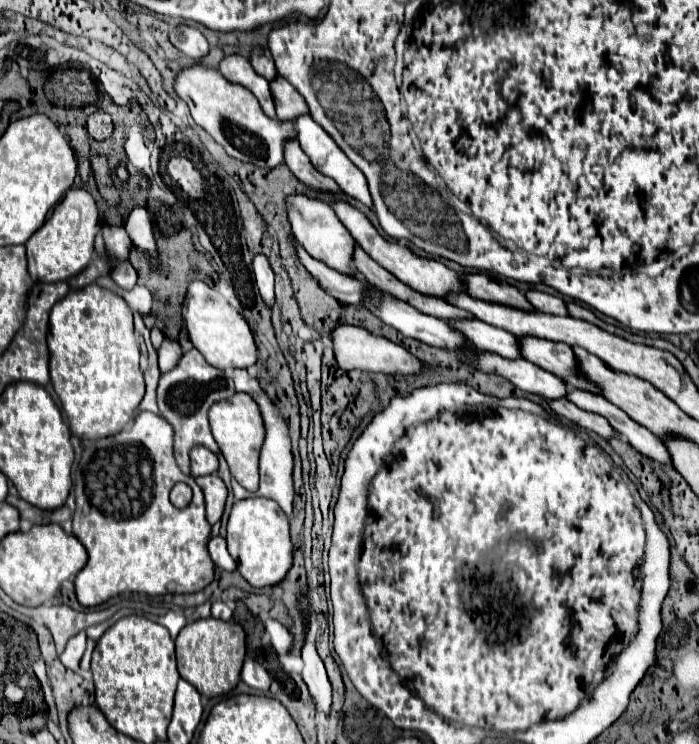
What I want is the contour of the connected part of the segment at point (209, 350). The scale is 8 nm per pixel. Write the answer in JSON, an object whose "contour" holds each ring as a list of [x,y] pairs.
{"contour":[[[192,282],[186,292],[182,306],[182,318],[186,322],[190,340],[202,352],[208,364],[226,370],[226,368],[248,368],[258,360],[258,348],[252,336],[252,330],[246,318],[232,308],[216,288],[210,288],[204,282]]]}

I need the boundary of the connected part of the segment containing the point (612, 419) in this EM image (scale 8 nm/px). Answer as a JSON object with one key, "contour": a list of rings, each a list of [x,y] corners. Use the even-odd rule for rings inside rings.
{"contour":[[[576,388],[570,392],[572,392],[572,396],[568,396],[570,402],[574,402],[576,406],[588,412],[604,416],[612,424],[612,428],[616,428],[616,432],[622,434],[640,454],[660,464],[672,466],[672,458],[664,442],[660,442],[658,436],[652,436],[652,432],[648,432],[648,428],[644,428],[642,424],[636,424],[624,410],[608,402],[604,396],[588,396],[588,392],[576,392]]]}

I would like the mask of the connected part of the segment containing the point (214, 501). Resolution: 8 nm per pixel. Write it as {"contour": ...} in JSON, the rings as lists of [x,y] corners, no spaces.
{"contour":[[[216,474],[202,476],[196,482],[200,484],[200,488],[204,492],[204,498],[206,498],[206,518],[208,518],[210,524],[216,524],[224,514],[228,488]]]}

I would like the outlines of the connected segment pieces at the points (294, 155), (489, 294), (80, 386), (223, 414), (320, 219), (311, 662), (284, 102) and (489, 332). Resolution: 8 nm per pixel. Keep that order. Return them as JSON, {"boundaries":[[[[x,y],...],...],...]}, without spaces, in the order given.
{"boundaries":[[[[292,140],[292,144],[288,144],[288,152],[284,154],[286,156],[286,166],[290,168],[290,172],[302,182],[306,184],[308,188],[312,190],[320,190],[320,192],[332,192],[332,194],[338,194],[340,192],[340,186],[326,178],[324,174],[320,174],[312,162],[308,160],[308,156],[302,152],[300,144],[296,140]]],[[[470,274],[466,276],[466,288],[470,296],[476,296],[478,300],[484,302],[492,302],[492,304],[504,304],[516,310],[526,310],[532,312],[534,306],[526,300],[526,296],[522,292],[518,292],[518,288],[514,288],[508,282],[490,278],[486,274]]],[[[90,284],[54,304],[48,322],[49,374],[72,434],[94,440],[120,432],[144,396],[132,310],[118,294]]],[[[234,394],[228,400],[222,400],[220,404],[214,404],[210,408],[210,428],[214,434],[214,440],[218,442],[232,476],[250,492],[256,492],[258,488],[258,454],[264,444],[264,420],[260,414],[258,404],[248,394]]],[[[302,194],[290,196],[288,198],[288,218],[290,218],[290,224],[292,224],[292,234],[296,236],[300,246],[312,258],[324,262],[326,266],[330,266],[332,270],[336,270],[340,274],[346,274],[346,276],[356,274],[356,268],[352,264],[352,254],[354,254],[354,248],[356,248],[356,240],[350,236],[346,226],[338,220],[336,212],[328,204],[324,204],[322,200],[306,198]]],[[[304,644],[302,660],[304,660],[302,678],[310,690],[310,696],[316,702],[318,712],[328,716],[332,710],[332,684],[326,676],[326,668],[324,668],[314,644]]],[[[278,76],[270,84],[270,88],[272,88],[272,96],[274,96],[278,120],[290,120],[290,122],[294,122],[298,116],[308,114],[306,100],[284,78]]],[[[464,320],[464,322],[450,322],[454,328],[458,328],[460,332],[464,332],[464,336],[478,348],[484,352],[496,352],[502,358],[508,360],[516,360],[520,358],[520,340],[496,326],[490,326],[482,320]]]]}

